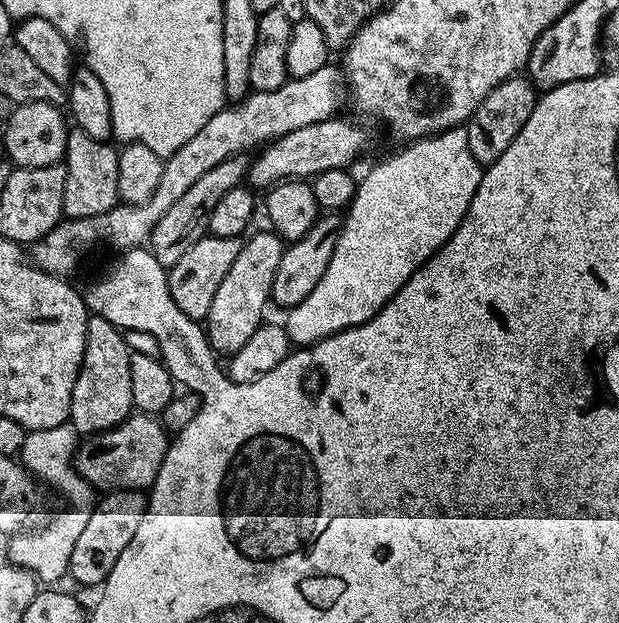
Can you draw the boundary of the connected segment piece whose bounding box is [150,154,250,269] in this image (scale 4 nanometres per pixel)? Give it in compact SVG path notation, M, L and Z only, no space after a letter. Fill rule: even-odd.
M244 154L226 158L226 162L218 162L218 166L206 170L206 174L202 174L202 178L198 178L198 182L194 182L194 186L190 186L190 190L186 190L186 194L182 194L178 202L174 202L174 206L170 206L170 210L166 210L162 218L158 218L150 237L150 251L154 254L154 258L158 258L163 268L172 268L174 262L178 262L178 258L183 258L186 250L194 246L194 242L209 235L208 219L210 213L214 211L214 205L229 190L239 188L245 183L249 163L249 157Z

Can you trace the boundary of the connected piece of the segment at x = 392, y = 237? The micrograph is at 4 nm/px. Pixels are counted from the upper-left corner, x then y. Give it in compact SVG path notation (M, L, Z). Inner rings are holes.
M467 127L450 128L436 136L411 141L401 148L404 148L401 152L386 157L364 177L359 177L354 198L346 209L338 246L334 246L334 258L330 258L330 266L326 266L322 282L314 286L306 302L294 306L287 313L286 327L293 345L317 344L319 340L374 318L374 314L378 314L378 310L382 310L382 306L402 290L416 269L421 268L452 237L454 230L458 230L478 190L478 182L484 177L484 168L474 154L470 154Z

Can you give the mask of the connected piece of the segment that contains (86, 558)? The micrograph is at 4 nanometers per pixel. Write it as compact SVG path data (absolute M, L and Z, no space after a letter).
M108 490L104 496L95 501L90 518L86 518L86 527L70 554L68 563L68 576L76 579L80 584L103 585L104 579L114 570L114 562L118 562L122 550L130 546L130 538L138 531L138 525L148 509L148 498L143 491L134 490Z

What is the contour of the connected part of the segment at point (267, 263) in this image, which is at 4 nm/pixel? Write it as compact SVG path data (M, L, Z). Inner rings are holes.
M274 231L255 232L244 240L242 250L238 250L238 258L234 258L234 266L230 266L226 278L222 278L218 285L206 321L208 345L213 352L224 358L230 358L238 350L242 350L254 330L258 330L265 323L264 307L269 307L274 273L278 270L278 262L282 262L286 247L286 242Z

